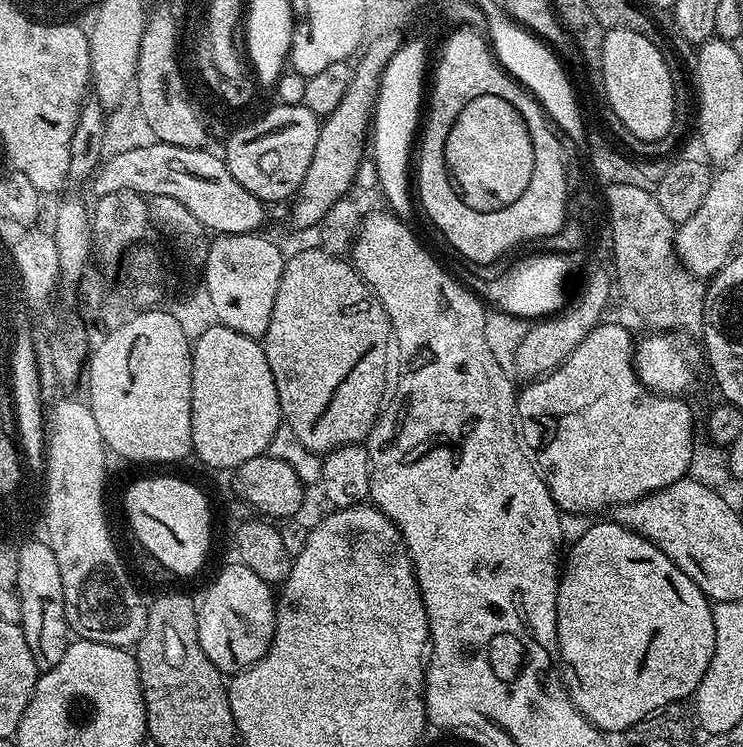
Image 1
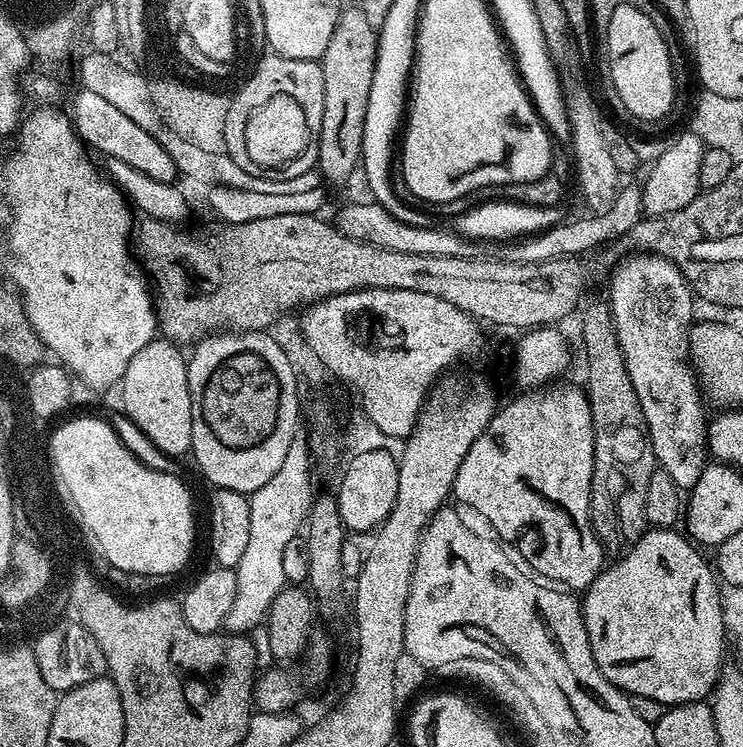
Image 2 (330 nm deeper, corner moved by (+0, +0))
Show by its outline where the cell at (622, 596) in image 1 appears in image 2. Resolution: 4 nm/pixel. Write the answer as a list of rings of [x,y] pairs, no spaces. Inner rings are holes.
[[[649,527],[643,536],[627,549],[619,558],[607,565],[594,578],[594,582],[582,596],[582,607],[584,609],[584,625],[586,634],[590,638],[590,650],[594,654],[594,662],[598,662],[598,670],[602,670],[604,677],[609,680],[615,688],[621,688],[629,696],[641,696],[642,698],[654,698],[654,702],[662,702],[665,706],[674,704],[685,704],[695,700],[704,700],[715,689],[718,679],[722,673],[724,660],[724,638],[726,631],[723,620],[723,610],[720,605],[720,587],[718,577],[713,565],[708,564],[700,557],[701,549],[683,531],[670,528]]]

